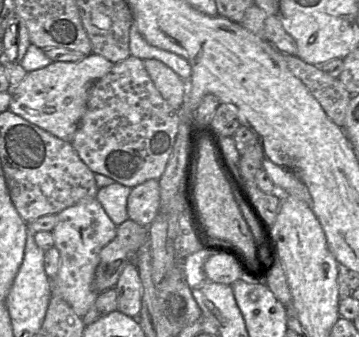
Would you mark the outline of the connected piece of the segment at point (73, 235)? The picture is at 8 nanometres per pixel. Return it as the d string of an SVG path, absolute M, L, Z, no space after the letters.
M91 198L59 212L52 233L54 246L60 253L60 267L56 276L50 279L51 296L62 298L82 318L99 295L94 290L94 278L100 252L116 237L117 226L106 214L100 202L96 198Z

